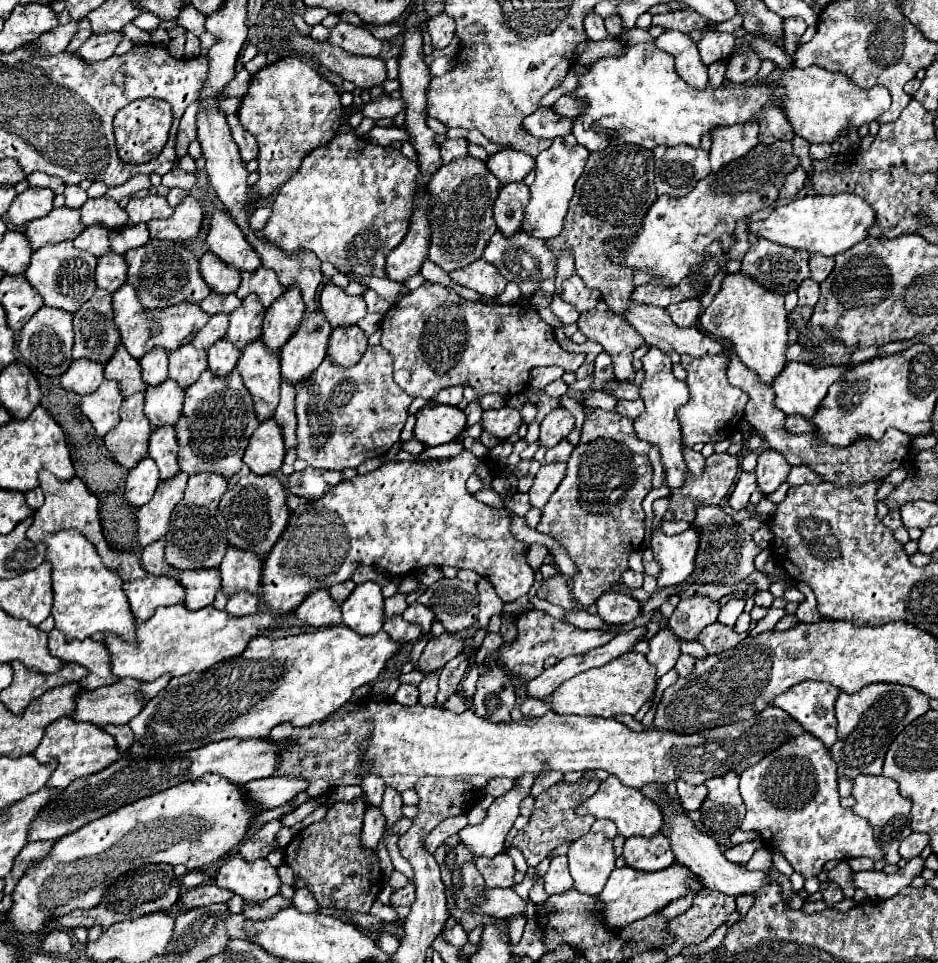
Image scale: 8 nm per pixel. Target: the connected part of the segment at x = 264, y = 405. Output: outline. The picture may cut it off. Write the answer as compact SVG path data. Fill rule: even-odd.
M260 340L242 350L236 370L244 386L254 396L254 412L260 422L274 416L280 398L280 358L270 352Z

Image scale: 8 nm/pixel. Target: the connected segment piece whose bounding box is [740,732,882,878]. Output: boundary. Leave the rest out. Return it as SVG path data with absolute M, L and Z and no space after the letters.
M808 732L784 742L758 764L748 766L740 776L740 794L746 806L740 828L758 832L764 846L778 848L794 872L800 872L804 878L820 874L828 860L850 860L856 856L882 860L872 826L840 806L836 764L830 750Z

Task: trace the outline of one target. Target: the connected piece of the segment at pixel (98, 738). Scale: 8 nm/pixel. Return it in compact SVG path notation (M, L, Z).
M64 716L64 718L54 720L46 728L40 746L36 748L36 752L32 756L36 756L36 760L40 764L48 764L50 758L56 758L58 760L56 772L52 774L52 778L48 780L46 786L50 786L50 788L66 788L76 778L96 774L102 768L110 766L112 762L116 762L120 758L120 752L116 750L114 738L110 734L104 734L104 730L100 730L96 724L92 724L92 722L76 722L76 720L68 718L68 716Z

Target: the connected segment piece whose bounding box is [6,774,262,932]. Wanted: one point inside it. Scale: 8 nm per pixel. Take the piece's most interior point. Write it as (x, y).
(198, 823)

